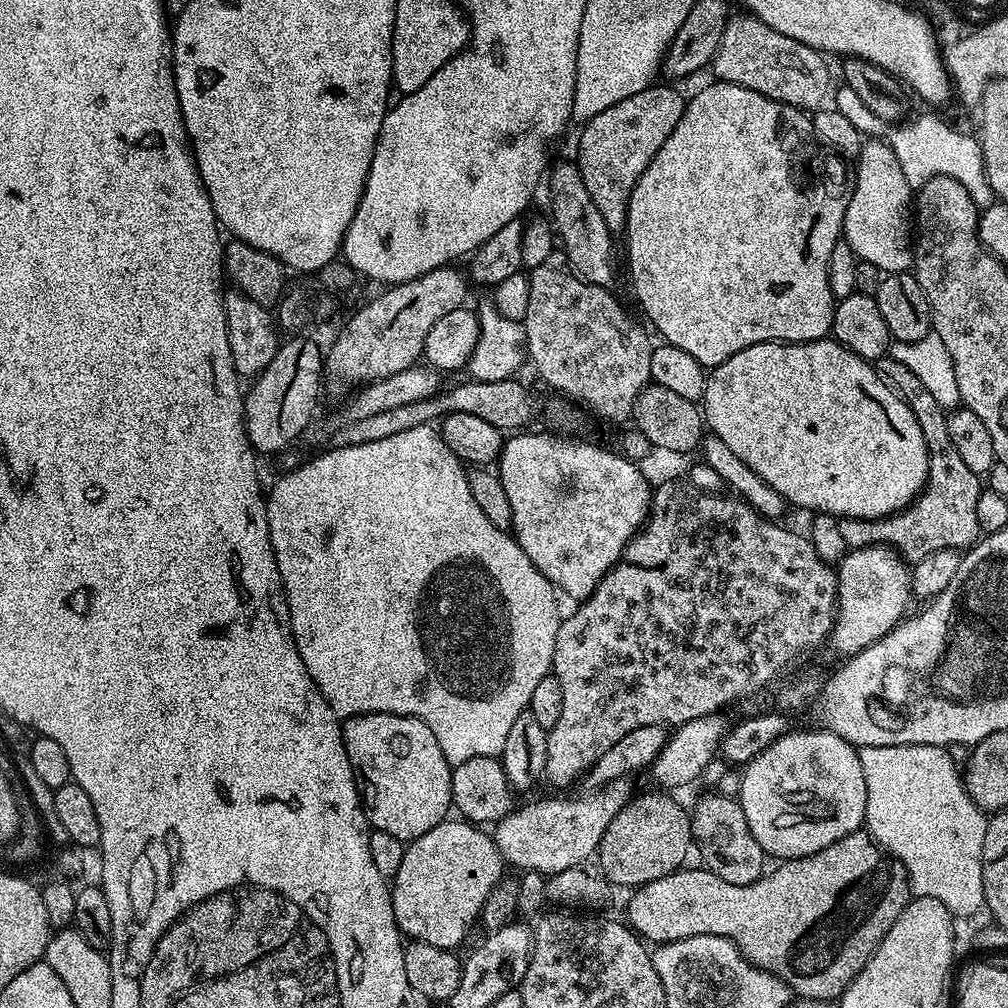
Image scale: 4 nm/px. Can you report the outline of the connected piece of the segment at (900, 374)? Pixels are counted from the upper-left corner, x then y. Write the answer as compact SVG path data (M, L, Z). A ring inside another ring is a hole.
M892 356L878 358L874 367L888 381L896 395L908 403L910 410L914 410L914 418L918 418L918 426L922 426L922 438L926 438L928 447L928 477L924 483L924 491L903 512L884 516L880 520L843 517L840 520L842 539L846 541L849 550L869 548L875 544L895 548L908 562L926 558L926 554L934 550L971 548L981 535L976 508L978 494L982 491L982 480L974 474L974 470L969 470L964 465L954 442L950 442L946 410L938 406L937 400L928 393L926 386L922 386L922 382Z

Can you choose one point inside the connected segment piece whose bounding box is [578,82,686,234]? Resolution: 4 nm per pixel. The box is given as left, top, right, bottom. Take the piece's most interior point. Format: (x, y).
(616, 146)

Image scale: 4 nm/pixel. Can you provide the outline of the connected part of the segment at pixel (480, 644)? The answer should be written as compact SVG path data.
M432 424L414 426L414 430L402 430L402 434L393 434L391 438L381 438L378 442L366 442L362 446L346 446L345 448L332 446L329 449L329 452L314 457L309 464L304 464L301 468L286 473L273 486L272 493L269 491L266 496L270 542L274 551L276 551L278 574L282 578L284 592L288 596L290 626L294 634L294 642L298 646L298 654L302 654L302 662L306 666L310 678L318 686L318 690L322 690L322 698L326 698L326 702L330 702L330 706L341 718L360 716L364 712L385 712L386 714L398 714L399 716L413 716L422 722L426 722L426 726L430 726L430 734L434 734L434 738L438 738L438 746L442 746L442 754L448 764L455 766L479 756L499 758L502 754L502 746L506 746L508 731L514 727L517 718L523 712L528 711L530 694L534 694L538 682L542 682L542 678L546 678L551 673L554 642L558 638L558 626L562 619L562 611L560 612L559 606L556 605L557 589L537 570L534 562L530 562L530 558L526 558L526 554L516 540L515 535L498 530L498 526L494 526L494 522L490 522L490 518L486 518L486 514L482 514L478 502L474 502L474 494L470 494L470 482L468 481L468 472L465 465L452 453L450 446L446 446L446 442L440 437L439 431Z

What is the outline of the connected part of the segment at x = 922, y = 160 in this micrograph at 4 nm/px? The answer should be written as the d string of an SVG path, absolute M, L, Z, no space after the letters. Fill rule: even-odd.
M924 111L928 112L922 113L921 116L909 115L903 122L897 123L889 145L894 150L894 158L898 158L898 166L902 166L902 174L906 174L908 185L913 190L919 190L930 178L945 176L958 182L958 186L962 186L966 194L970 194L977 209L989 208L994 197L986 178L984 155L979 139L975 135L967 136L966 133L951 128L946 121L939 120L932 113L935 111Z

